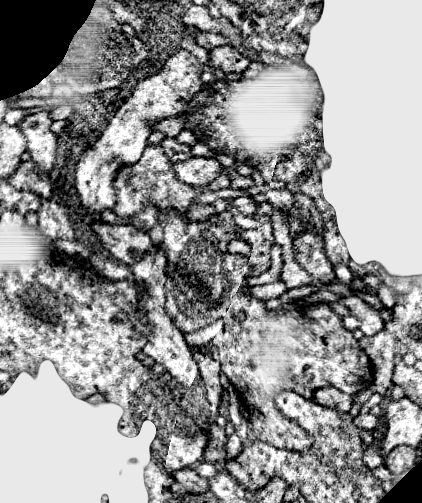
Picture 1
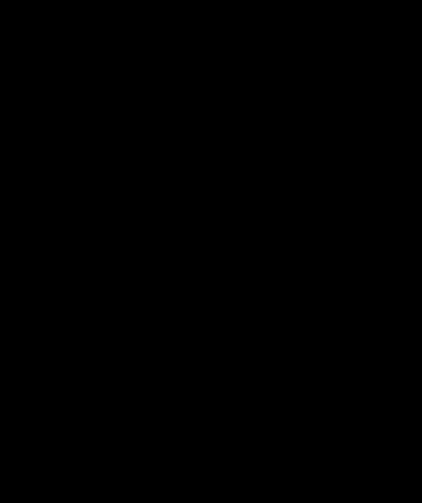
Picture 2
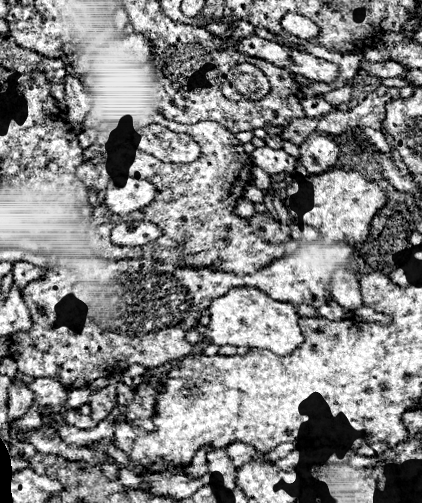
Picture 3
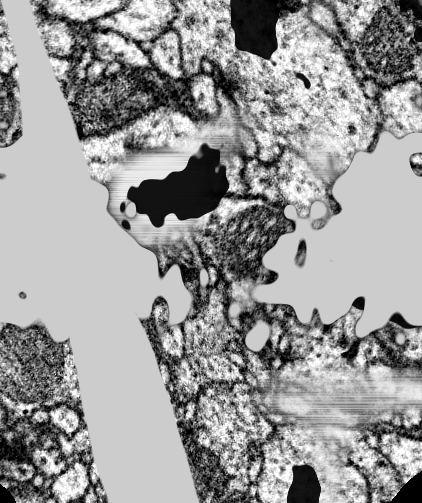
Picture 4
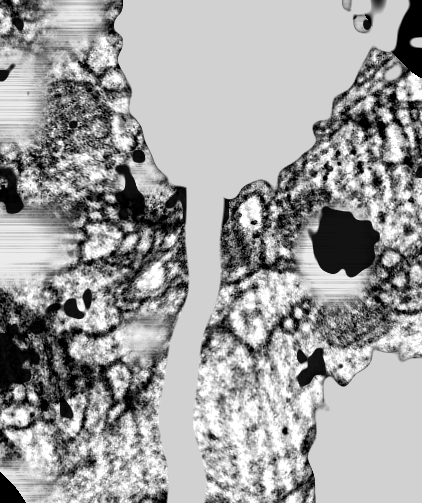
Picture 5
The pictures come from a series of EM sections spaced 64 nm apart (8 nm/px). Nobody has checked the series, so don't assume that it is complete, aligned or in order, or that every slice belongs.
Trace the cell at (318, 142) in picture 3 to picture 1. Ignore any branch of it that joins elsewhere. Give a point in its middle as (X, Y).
(177, 151)

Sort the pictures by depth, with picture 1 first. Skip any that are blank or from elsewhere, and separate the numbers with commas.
1, 4, 5, 3

